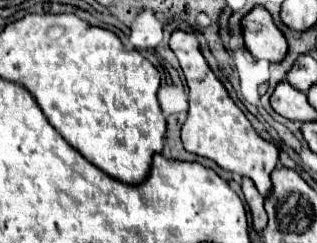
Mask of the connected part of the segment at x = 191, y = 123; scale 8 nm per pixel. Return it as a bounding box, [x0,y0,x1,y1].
[169,29,279,197]

